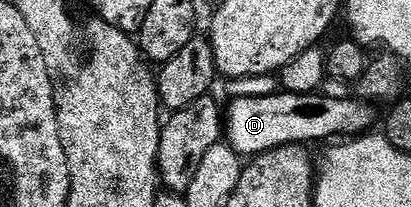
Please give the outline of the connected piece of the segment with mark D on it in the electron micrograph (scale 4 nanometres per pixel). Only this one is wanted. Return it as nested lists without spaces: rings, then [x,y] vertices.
[[[285,90],[277,96],[240,96],[226,108],[226,140],[232,143],[238,155],[255,158],[261,152],[272,152],[275,148],[285,148],[287,144],[308,146],[311,140],[328,140],[331,136],[352,138],[373,129],[377,109],[368,101],[352,96],[320,95]]]

